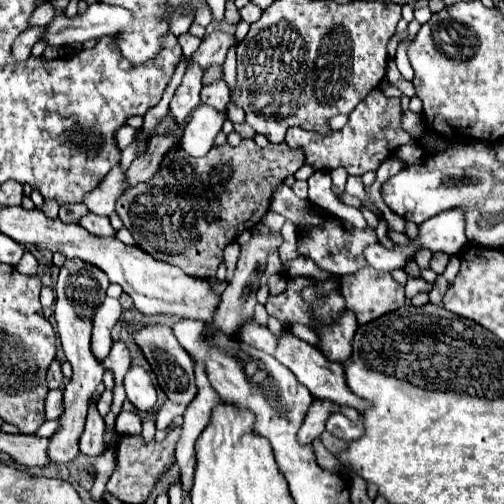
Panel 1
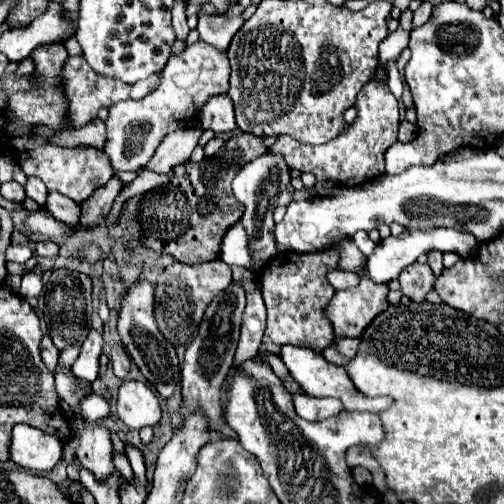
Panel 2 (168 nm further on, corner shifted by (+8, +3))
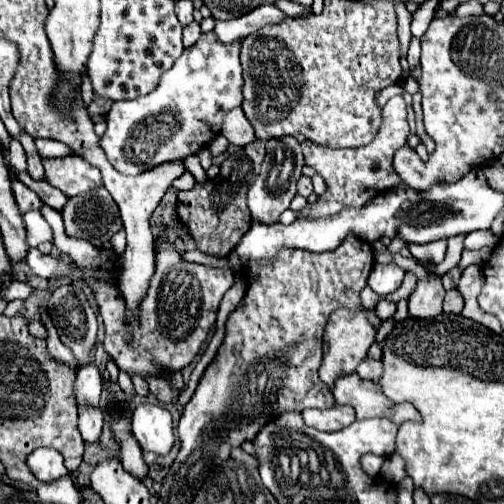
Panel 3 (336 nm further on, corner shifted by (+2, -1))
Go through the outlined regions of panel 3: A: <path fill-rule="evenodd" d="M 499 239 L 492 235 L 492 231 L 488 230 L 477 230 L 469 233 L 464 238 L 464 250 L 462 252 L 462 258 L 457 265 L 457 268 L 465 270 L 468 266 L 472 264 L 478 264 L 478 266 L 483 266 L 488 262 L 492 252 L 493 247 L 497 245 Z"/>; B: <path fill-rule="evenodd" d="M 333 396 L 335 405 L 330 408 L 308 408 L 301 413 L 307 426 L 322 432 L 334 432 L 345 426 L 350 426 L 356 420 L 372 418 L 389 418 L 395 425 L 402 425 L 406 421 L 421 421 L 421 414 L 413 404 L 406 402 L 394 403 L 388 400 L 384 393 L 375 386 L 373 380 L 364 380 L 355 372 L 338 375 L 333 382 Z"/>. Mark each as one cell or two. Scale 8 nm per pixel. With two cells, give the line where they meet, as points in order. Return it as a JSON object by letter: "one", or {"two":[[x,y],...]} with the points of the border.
{"A":{"two":[[492,247],[478,249],[464,249]]},"B":{"two":[[335,403],[349,405],[354,410],[354,415],[357,419]]}}

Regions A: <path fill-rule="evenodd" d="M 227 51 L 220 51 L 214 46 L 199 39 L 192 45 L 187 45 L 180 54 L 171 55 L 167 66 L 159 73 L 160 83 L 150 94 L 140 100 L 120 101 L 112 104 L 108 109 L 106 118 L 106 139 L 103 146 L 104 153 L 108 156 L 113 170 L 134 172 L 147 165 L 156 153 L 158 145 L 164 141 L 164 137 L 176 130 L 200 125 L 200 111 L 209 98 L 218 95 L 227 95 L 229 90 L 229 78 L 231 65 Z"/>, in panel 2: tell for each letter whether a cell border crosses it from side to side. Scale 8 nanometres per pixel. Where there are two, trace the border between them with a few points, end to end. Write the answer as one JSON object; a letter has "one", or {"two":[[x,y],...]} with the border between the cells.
{"A":"one"}

